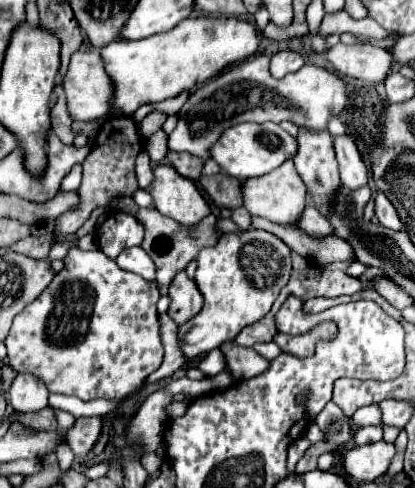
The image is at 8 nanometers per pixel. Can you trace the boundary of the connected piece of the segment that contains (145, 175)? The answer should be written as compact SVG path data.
M147 151L139 153L137 161L135 161L135 173L137 173L137 181L141 185L141 189L147 189L151 183L151 161Z

